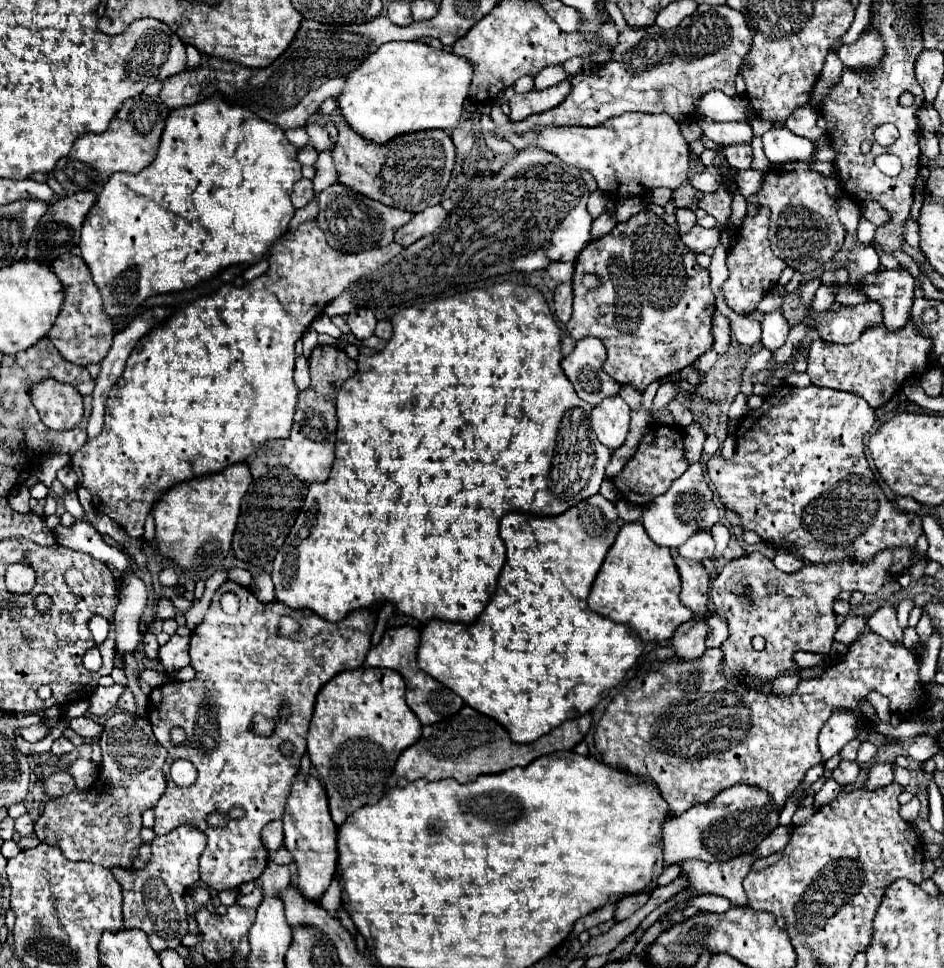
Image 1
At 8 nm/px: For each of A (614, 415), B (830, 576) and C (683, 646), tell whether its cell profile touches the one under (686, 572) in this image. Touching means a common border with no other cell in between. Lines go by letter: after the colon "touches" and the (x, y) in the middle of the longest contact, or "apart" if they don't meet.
A: apart
B: touches (709, 592)
C: touches (699, 617)

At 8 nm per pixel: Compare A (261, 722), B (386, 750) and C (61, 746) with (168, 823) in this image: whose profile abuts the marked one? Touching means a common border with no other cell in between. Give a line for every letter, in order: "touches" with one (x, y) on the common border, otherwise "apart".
A: touches (266, 717)
B: touches (316, 696)
C: apart

